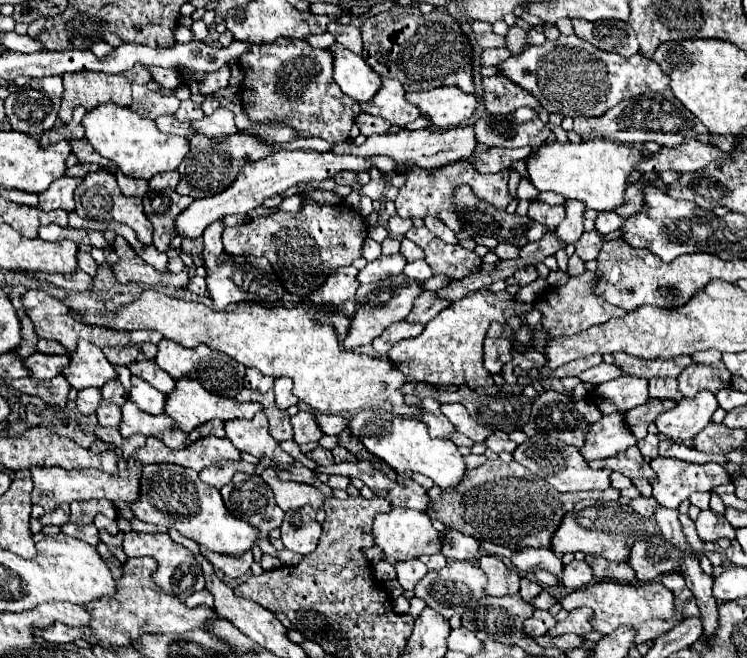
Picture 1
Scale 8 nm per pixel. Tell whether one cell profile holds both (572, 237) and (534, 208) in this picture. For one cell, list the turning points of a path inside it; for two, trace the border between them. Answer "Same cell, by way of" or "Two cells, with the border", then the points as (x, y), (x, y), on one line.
Two cells, with the border (553, 230), (555, 230), (561, 224), (561, 221), (563, 221), (563, 219), (566, 217), (566, 207), (564, 205)

